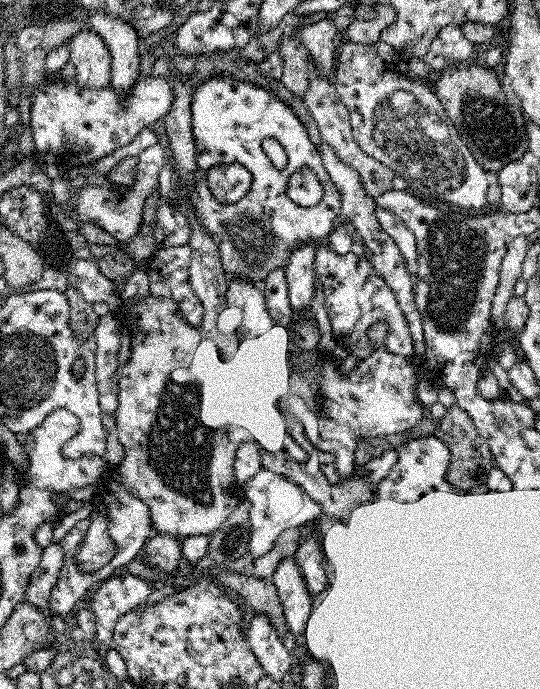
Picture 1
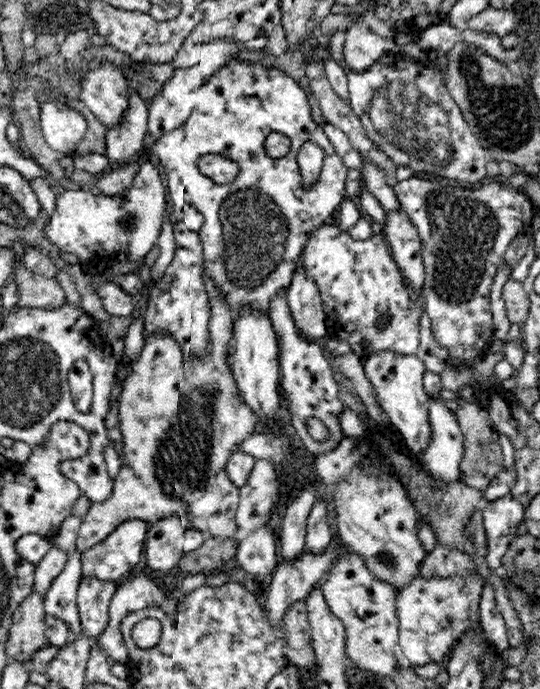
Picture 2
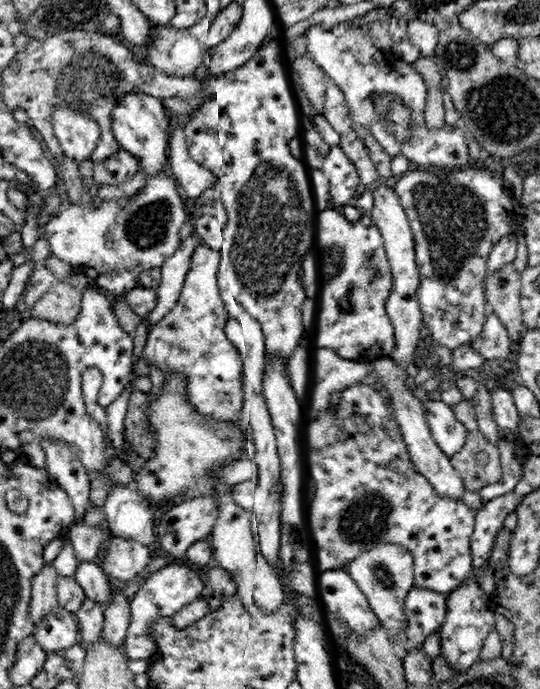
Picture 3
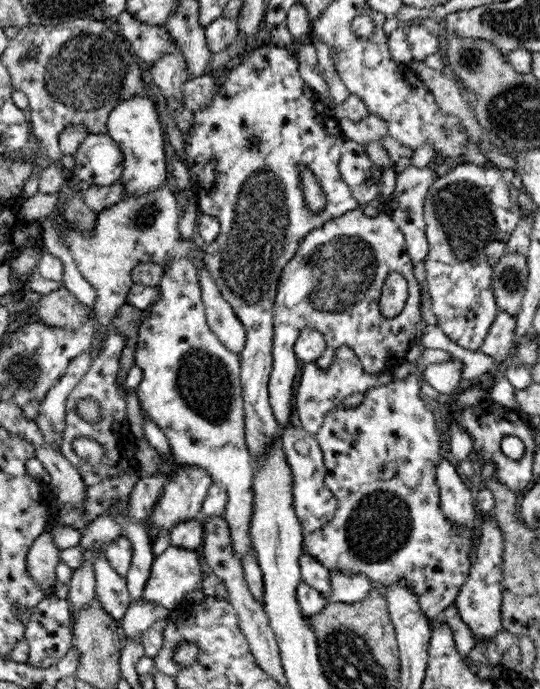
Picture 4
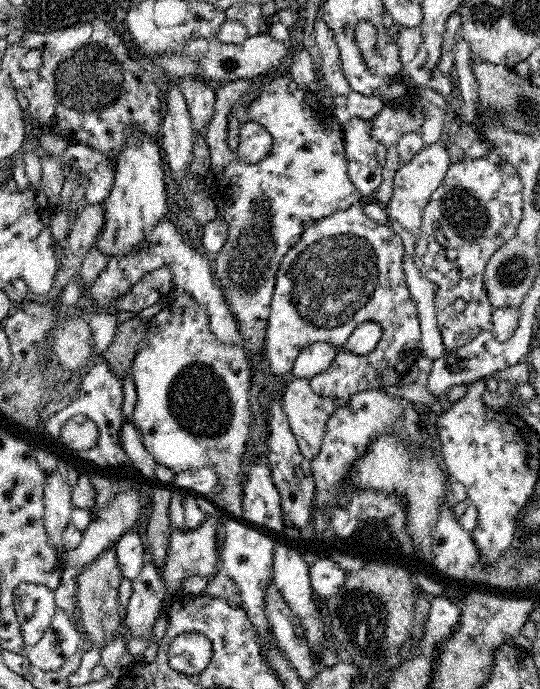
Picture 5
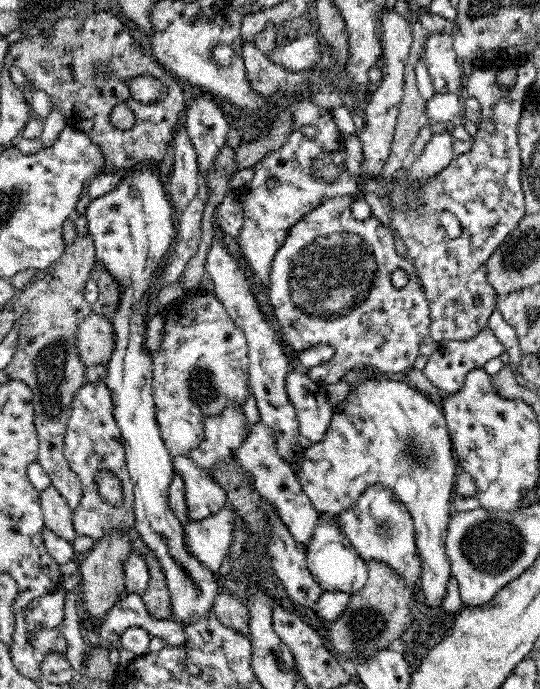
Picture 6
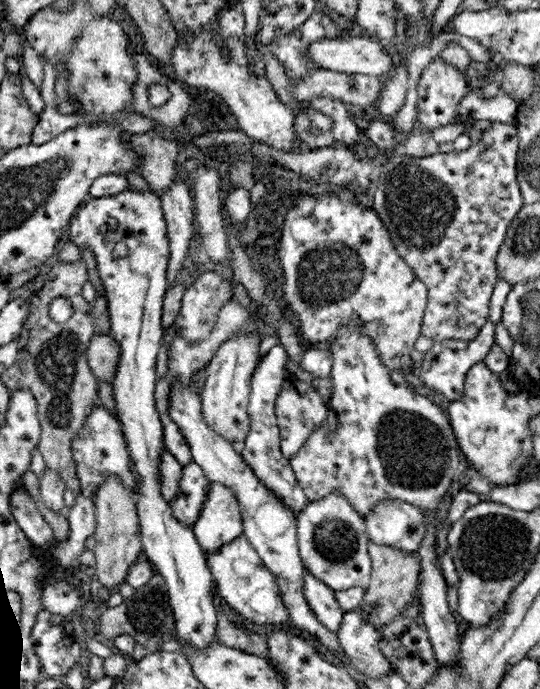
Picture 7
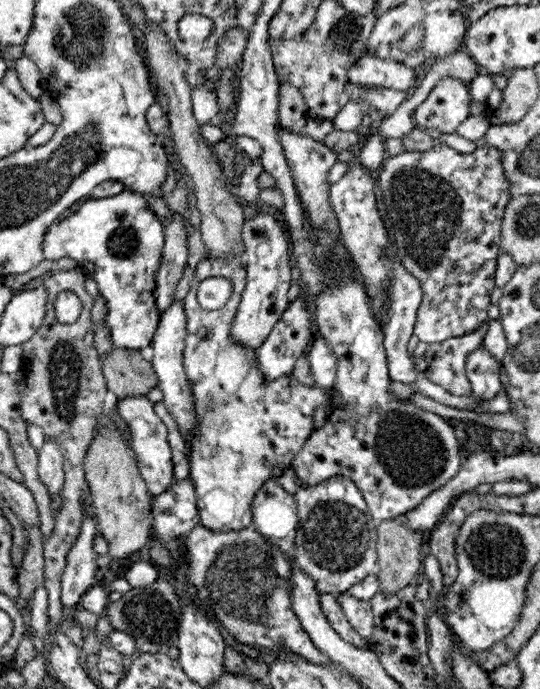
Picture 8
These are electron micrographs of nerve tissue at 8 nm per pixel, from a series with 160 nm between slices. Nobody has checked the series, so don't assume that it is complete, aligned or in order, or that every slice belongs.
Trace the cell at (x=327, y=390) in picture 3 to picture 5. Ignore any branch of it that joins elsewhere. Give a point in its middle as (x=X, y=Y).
(x=308, y=415)

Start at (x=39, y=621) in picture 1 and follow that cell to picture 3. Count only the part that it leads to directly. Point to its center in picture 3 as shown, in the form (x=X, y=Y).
(x=45, y=602)

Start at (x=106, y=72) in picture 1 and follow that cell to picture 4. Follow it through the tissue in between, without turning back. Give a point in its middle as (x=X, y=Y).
(x=134, y=126)

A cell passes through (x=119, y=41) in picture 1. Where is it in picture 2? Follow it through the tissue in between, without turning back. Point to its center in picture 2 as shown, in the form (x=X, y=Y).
(x=124, y=141)

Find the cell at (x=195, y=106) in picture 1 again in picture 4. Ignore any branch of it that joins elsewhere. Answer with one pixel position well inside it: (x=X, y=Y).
(x=245, y=150)

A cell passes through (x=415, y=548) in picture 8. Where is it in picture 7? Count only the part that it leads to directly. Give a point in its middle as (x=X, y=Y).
(x=394, y=579)

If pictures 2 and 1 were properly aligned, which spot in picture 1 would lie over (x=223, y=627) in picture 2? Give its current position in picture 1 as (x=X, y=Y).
(x=223, y=636)

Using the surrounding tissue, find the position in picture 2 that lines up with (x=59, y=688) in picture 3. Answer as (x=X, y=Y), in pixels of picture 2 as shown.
(x=51, y=688)

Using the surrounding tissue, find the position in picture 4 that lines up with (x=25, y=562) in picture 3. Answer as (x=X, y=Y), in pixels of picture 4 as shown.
(x=17, y=553)

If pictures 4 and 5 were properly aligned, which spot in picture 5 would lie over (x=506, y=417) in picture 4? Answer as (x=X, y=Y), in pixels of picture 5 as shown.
(x=503, y=428)

